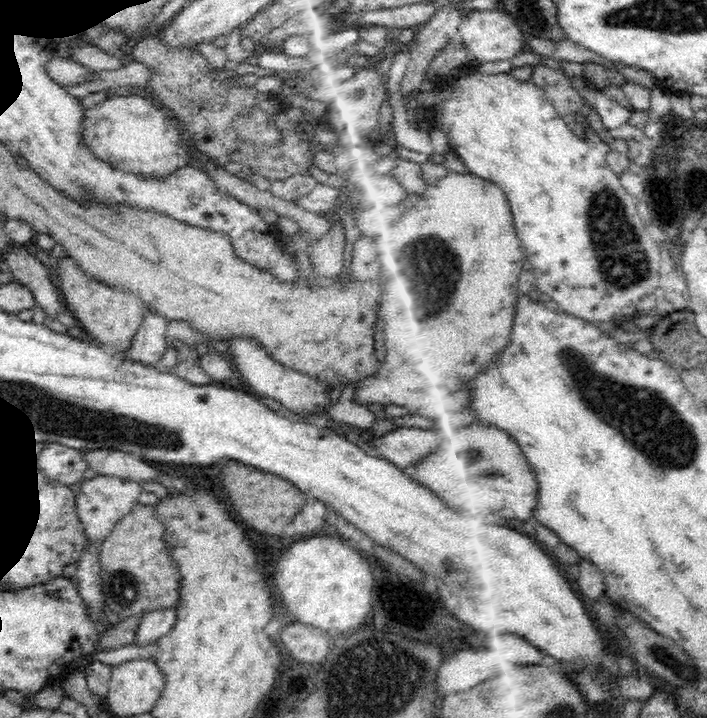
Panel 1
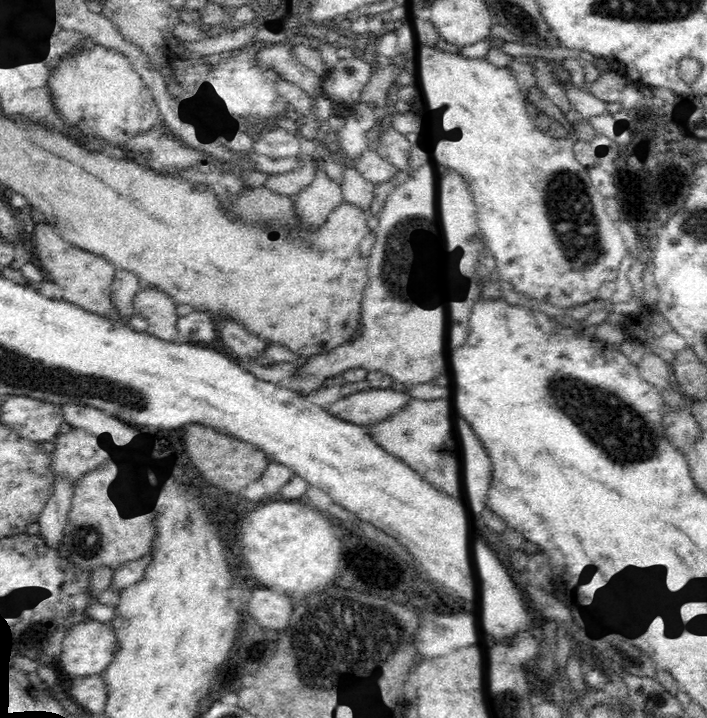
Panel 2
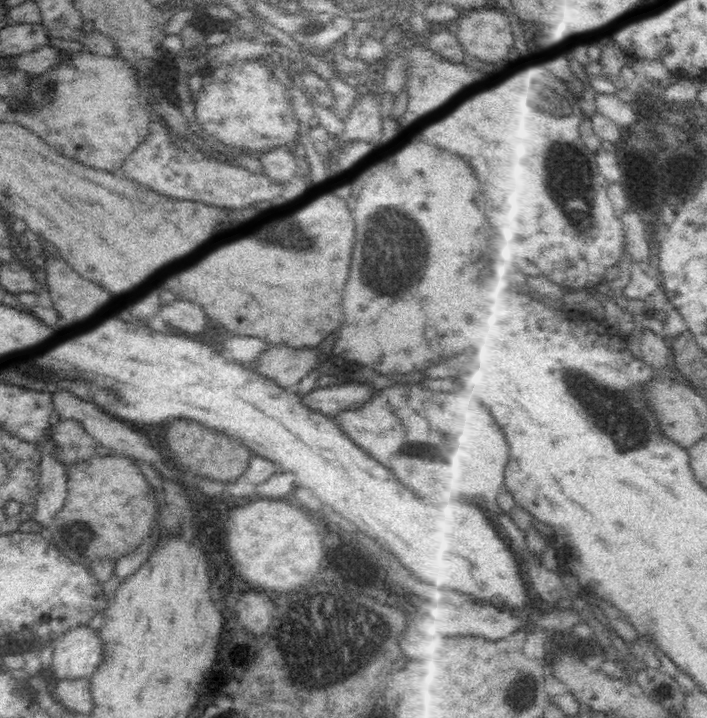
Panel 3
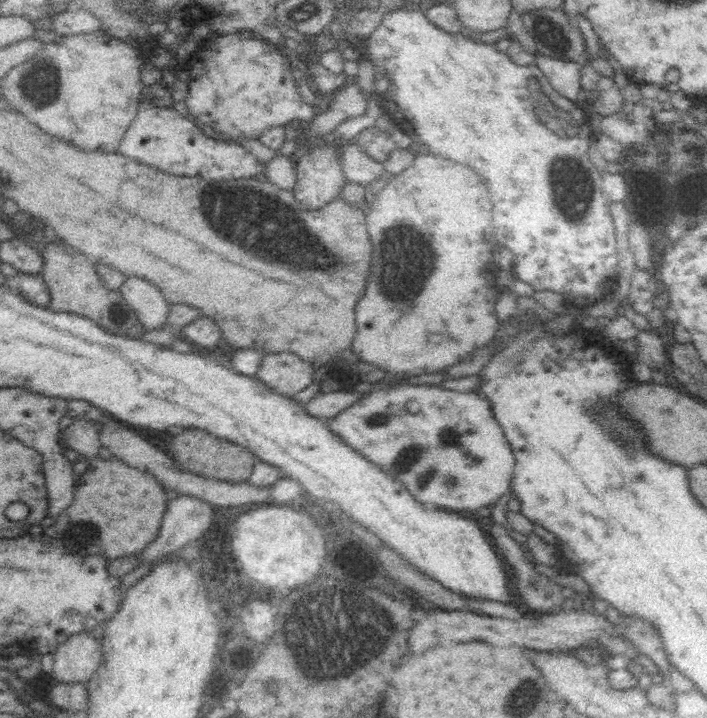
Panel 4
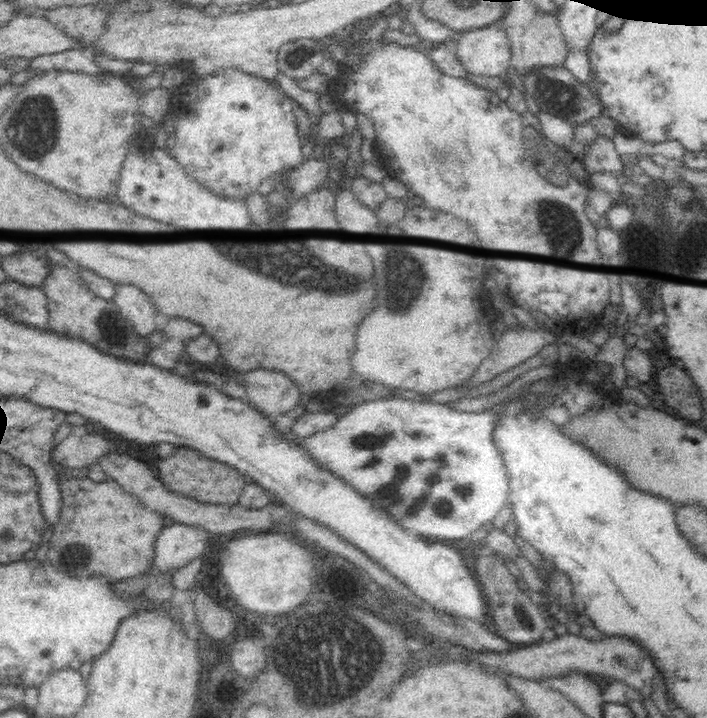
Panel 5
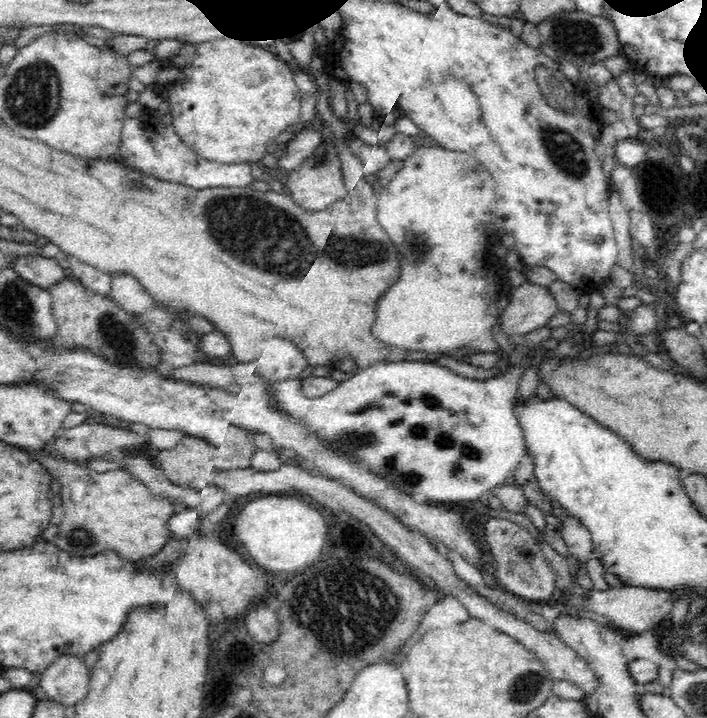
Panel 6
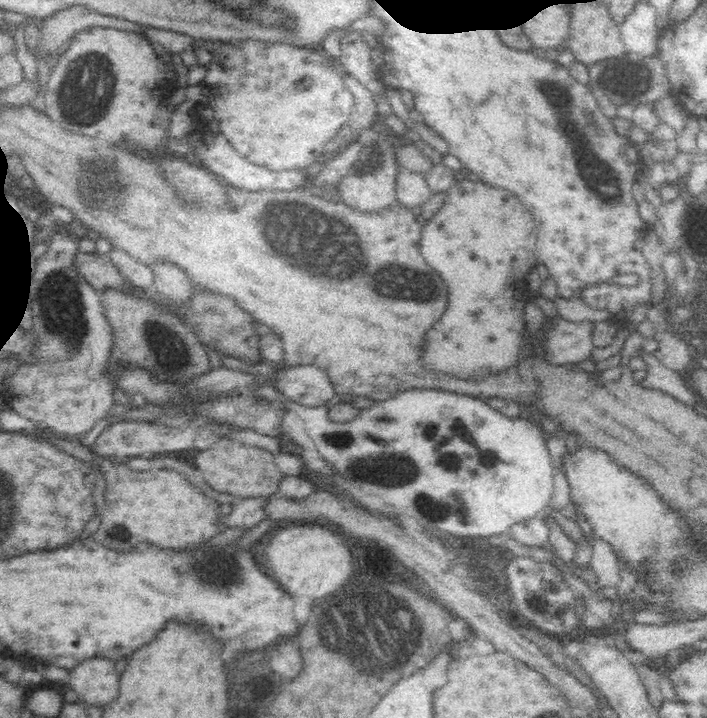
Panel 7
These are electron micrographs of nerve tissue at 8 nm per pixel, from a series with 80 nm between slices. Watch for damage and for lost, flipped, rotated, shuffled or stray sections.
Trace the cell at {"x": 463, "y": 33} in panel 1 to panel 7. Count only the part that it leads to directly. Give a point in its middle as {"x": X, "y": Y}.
{"x": 546, "y": 23}

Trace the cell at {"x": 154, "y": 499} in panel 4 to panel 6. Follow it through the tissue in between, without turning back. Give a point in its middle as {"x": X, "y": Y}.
{"x": 106, "y": 511}

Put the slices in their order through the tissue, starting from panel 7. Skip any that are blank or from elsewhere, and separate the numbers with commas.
7, 6, 5, 4, 3, 2, 1

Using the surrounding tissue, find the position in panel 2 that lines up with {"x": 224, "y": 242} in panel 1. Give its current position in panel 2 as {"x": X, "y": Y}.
{"x": 202, "y": 203}

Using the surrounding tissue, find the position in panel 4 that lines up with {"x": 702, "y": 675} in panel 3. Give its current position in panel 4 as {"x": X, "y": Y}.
{"x": 702, "y": 684}

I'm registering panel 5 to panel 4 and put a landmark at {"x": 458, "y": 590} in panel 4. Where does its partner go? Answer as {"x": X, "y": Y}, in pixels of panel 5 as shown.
{"x": 448, "y": 620}

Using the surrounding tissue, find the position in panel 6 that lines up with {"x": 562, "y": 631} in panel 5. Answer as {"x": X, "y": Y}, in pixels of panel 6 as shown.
{"x": 577, "y": 587}

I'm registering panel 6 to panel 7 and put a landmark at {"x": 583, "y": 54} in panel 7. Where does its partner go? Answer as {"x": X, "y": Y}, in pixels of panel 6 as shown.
{"x": 538, "y": 16}

